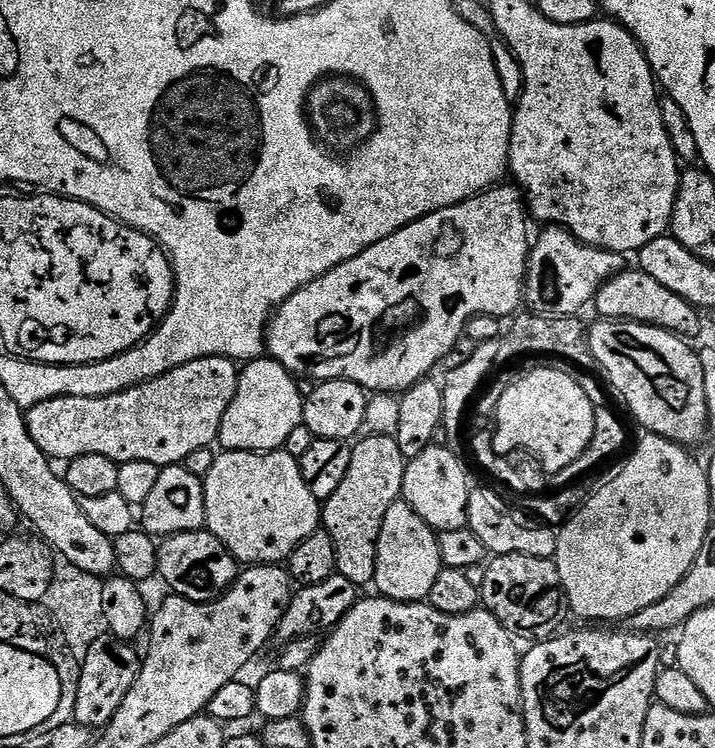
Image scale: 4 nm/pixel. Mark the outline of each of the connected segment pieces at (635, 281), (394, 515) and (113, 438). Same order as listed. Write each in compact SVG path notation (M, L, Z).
M639 270L621 271L619 276L601 286L594 301L596 316L610 320L632 320L635 324L652 324L656 328L664 328L667 332L675 332L684 338L699 326L698 310L690 302L683 300L678 294L666 289L661 283L656 282Z
M392 504L390 510L386 510L378 538L375 591L388 600L401 600L403 604L427 601L442 567L437 537L437 533L426 522L422 522L422 518L418 518L409 504Z
M211 356L210 358L198 358L194 362L190 362L186 366L178 366L172 372L167 372L165 376L160 376L157 380L149 380L146 384L139 384L125 392L118 394L110 394L102 398L54 398L42 402L38 406L27 409L26 419L28 422L28 433L30 438L34 438L34 442L38 442L38 450L42 450L53 461L67 462L85 456L86 454L98 454L102 458L110 458L115 460L117 464L125 464L126 462L150 462L151 464L159 464L161 466L180 466L188 461L190 454L194 454L194 450L202 450L203 448L212 448L217 443L220 427L222 426L222 418L226 414L226 410L230 406L230 402L236 393L236 377L238 368L231 360L225 360L222 356Z

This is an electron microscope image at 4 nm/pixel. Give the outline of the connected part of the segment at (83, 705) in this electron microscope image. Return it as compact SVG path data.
M105 634L92 643L90 650L86 650L86 654L80 660L81 674L73 716L75 723L84 727L102 728L112 720L140 673L142 658L132 647L129 641Z

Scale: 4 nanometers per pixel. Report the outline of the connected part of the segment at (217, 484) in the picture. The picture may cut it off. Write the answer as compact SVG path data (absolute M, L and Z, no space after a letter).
M283 450L275 452L221 451L204 482L204 518L207 531L227 546L237 561L248 566L276 566L287 561L306 538L317 535L322 524L322 504L306 486L301 461Z

